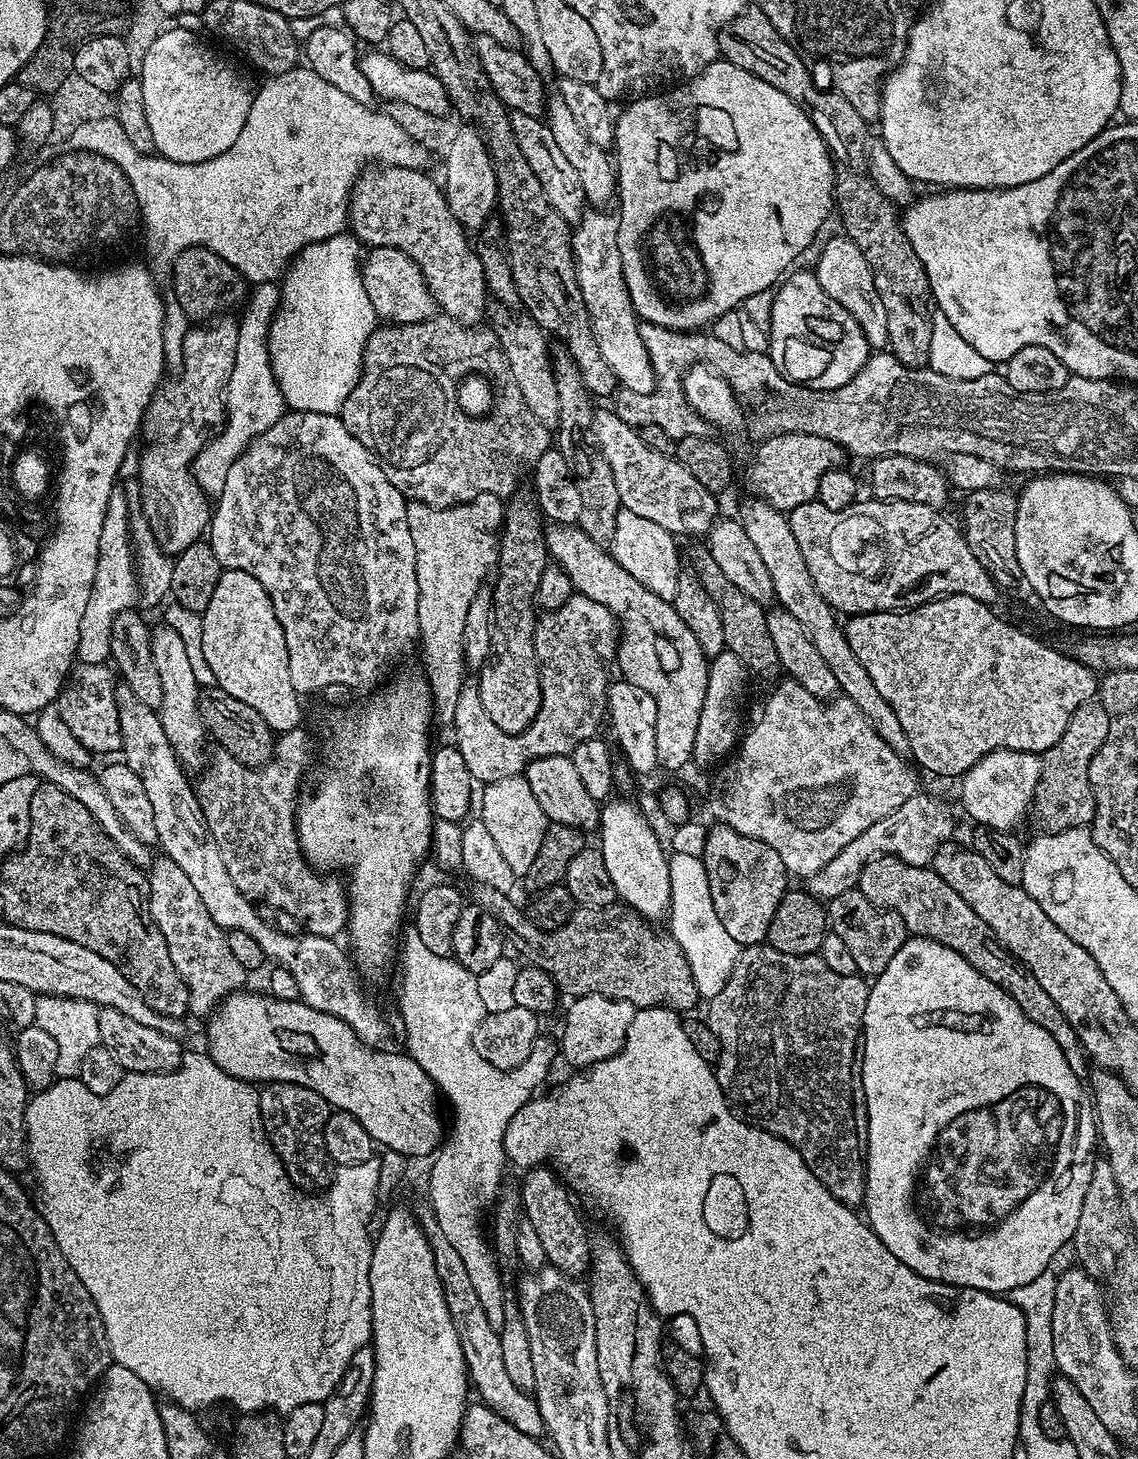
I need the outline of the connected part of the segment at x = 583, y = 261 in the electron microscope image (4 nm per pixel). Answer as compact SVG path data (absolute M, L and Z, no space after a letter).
M608 210L585 211L579 217L572 233L572 256L576 259L576 277L580 293L584 299L584 305L588 307L588 316L592 320L592 333L598 342L598 350L602 358L606 358L606 364L615 373L619 387L634 394L650 394L656 391L656 368L648 357L648 348L640 337L641 321L632 309L632 299L628 293L628 287L624 281L624 267L618 250L618 230L616 229L617 217L608 213Z

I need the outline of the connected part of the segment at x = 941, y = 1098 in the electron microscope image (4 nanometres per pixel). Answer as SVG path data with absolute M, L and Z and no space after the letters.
M918 936L909 938L902 946L902 950L898 950L898 954L894 954L894 958L890 958L890 966L886 966L886 970L882 970L882 974L871 981L862 1029L862 1080L863 1076L862 1102L868 1114L868 1146L862 1212L866 1217L866 1223L872 1227L874 1234L878 1234L878 1238L884 1243L886 1250L890 1250L890 1254L894 1254L900 1262L906 1262L906 1266L910 1266L910 1270L922 1274L922 1278L930 1278L943 1284L953 1284L955 1288L973 1288L993 1294L1009 1294L1015 1287L1024 1286L1028 1282L1033 1282L1034 1278L1038 1278L1046 1270L1047 1264L1054 1258L1054 1254L1058 1253L1059 1247L1076 1235L1078 1218L1082 1218L1082 1204L1086 1198L1086 1190L1090 1190L1092 1181L1094 1163L1092 1151L1098 1148L1098 1125L1094 1101L1085 1081L1083 1084L1080 1081L1083 1079L1073 1070L1070 1062L1066 1062L1066 1054L1062 1054L1058 1042L1054 1042L1054 1038L1050 1038L1050 1034L1046 1030L1042 1030L1042 1026L1038 1026L1038 1022L1030 1022L1030 1018L1026 1018L1026 1014L1022 1014L1018 1002L1014 1002L1012 995L1006 990L1002 990L994 982L990 982L990 978L978 974L978 970L974 970L974 966L970 966L970 962L966 962L966 958L962 958L962 954L950 950L950 946L942 946L942 942L934 942Z

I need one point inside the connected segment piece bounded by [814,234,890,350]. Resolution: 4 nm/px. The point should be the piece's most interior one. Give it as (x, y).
(842, 270)

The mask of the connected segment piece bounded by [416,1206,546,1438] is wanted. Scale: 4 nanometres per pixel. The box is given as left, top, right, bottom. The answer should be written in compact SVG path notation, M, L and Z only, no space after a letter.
M423 1206L417 1209L417 1220L420 1228L427 1234L432 1243L432 1252L435 1254L436 1272L443 1284L447 1310L450 1311L451 1320L458 1330L458 1338L464 1347L464 1357L468 1367L468 1379L481 1401L493 1408L504 1419L509 1420L522 1434L537 1438L545 1435L544 1419L538 1410L535 1399L524 1392L514 1382L510 1382L510 1374L502 1358L502 1342L497 1325L490 1323L486 1312L482 1309L482 1302L475 1293L474 1282L467 1273L466 1264L454 1246L447 1241L446 1235L433 1214L431 1207Z

